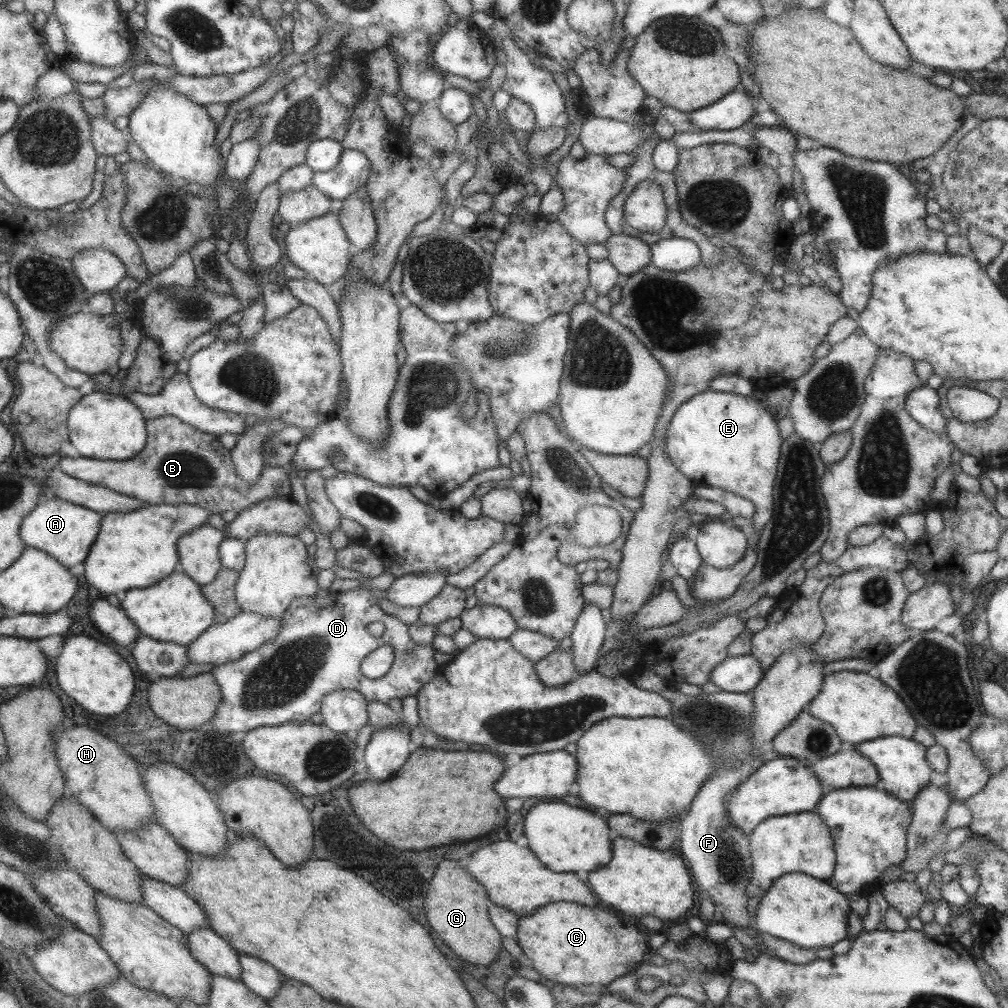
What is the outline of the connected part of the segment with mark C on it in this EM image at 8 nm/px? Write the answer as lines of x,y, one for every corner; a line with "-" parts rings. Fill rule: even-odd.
569,902
545,904
531,916
519,918
517,926
517,944
533,962
533,968
561,984
606,986
617,976
633,972
647,952
645,936
605,908
585,908

